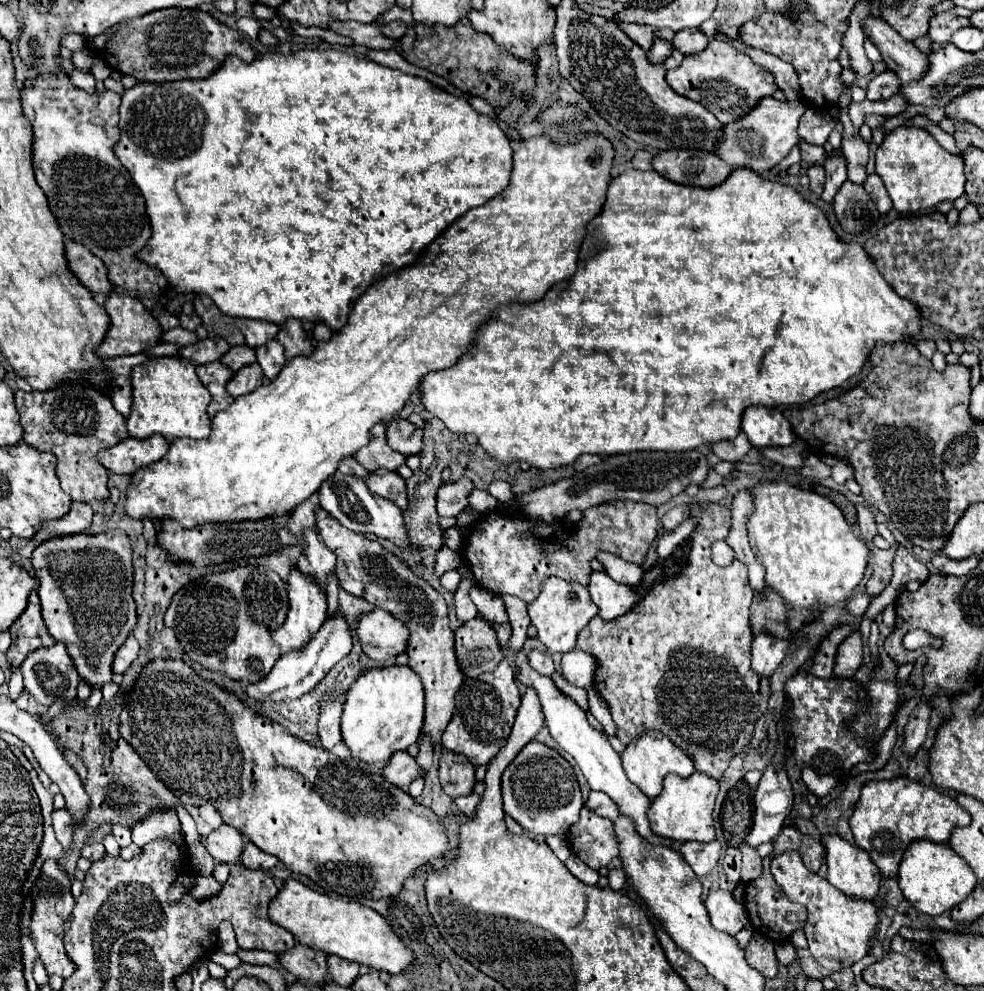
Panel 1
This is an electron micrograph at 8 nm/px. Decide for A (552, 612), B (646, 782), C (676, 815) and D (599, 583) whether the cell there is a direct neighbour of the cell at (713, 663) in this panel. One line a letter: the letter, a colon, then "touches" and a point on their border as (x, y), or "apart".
A: touches (581, 630)
B: touches (669, 740)
C: touches (706, 774)
D: touches (616, 618)

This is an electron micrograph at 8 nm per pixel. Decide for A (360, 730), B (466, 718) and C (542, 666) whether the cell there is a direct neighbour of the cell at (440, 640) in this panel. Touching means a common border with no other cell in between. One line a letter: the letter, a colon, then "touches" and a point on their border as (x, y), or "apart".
A: touches (424, 695)
B: touches (453, 711)
C: apart

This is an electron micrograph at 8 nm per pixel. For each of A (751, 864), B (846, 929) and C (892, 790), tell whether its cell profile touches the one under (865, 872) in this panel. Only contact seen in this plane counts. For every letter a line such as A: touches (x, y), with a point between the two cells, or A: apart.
A: apart
B: touches (846, 895)
C: touches (870, 858)

